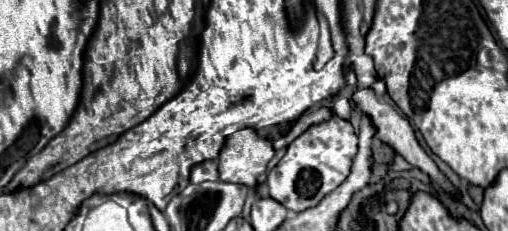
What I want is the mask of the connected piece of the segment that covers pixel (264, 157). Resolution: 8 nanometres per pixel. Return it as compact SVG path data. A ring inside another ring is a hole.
M245 128L229 136L219 154L219 180L241 184L247 188L267 182L267 164L275 156L271 142Z

